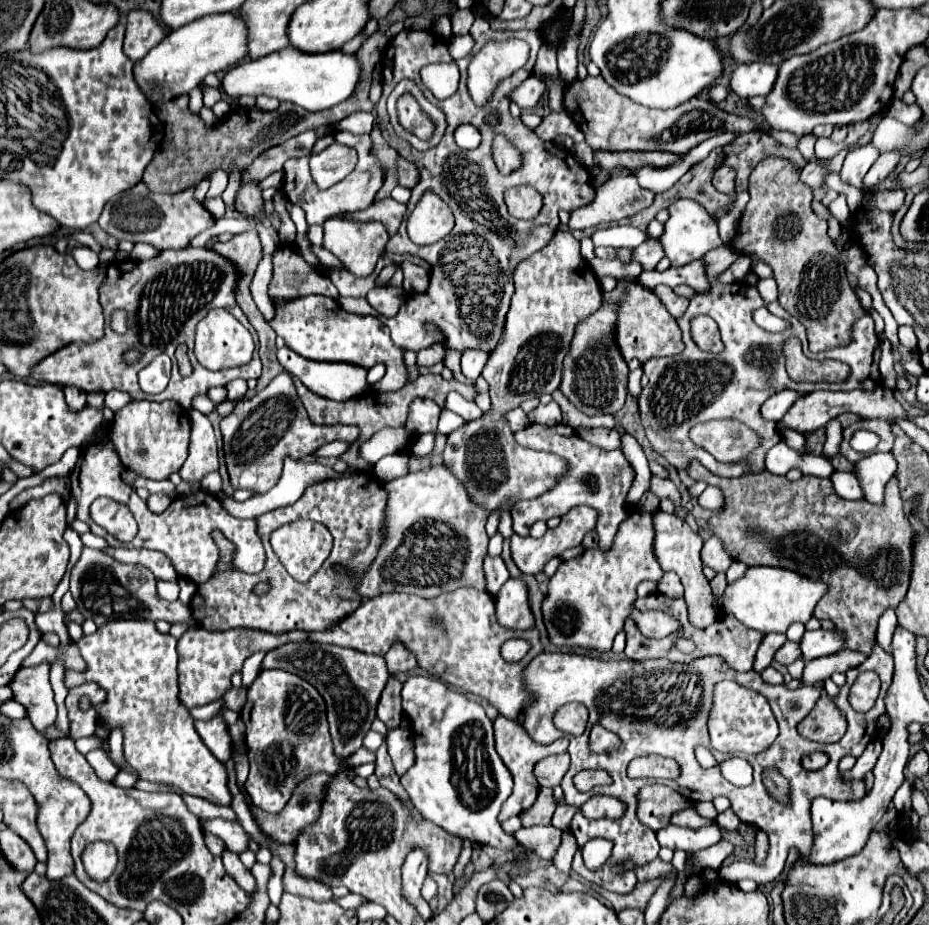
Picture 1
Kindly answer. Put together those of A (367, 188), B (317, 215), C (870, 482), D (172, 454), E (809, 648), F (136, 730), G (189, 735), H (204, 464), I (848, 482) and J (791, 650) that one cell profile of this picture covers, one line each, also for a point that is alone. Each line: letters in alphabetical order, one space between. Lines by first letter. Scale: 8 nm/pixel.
A B
C
D
E
F G
H
I
J

